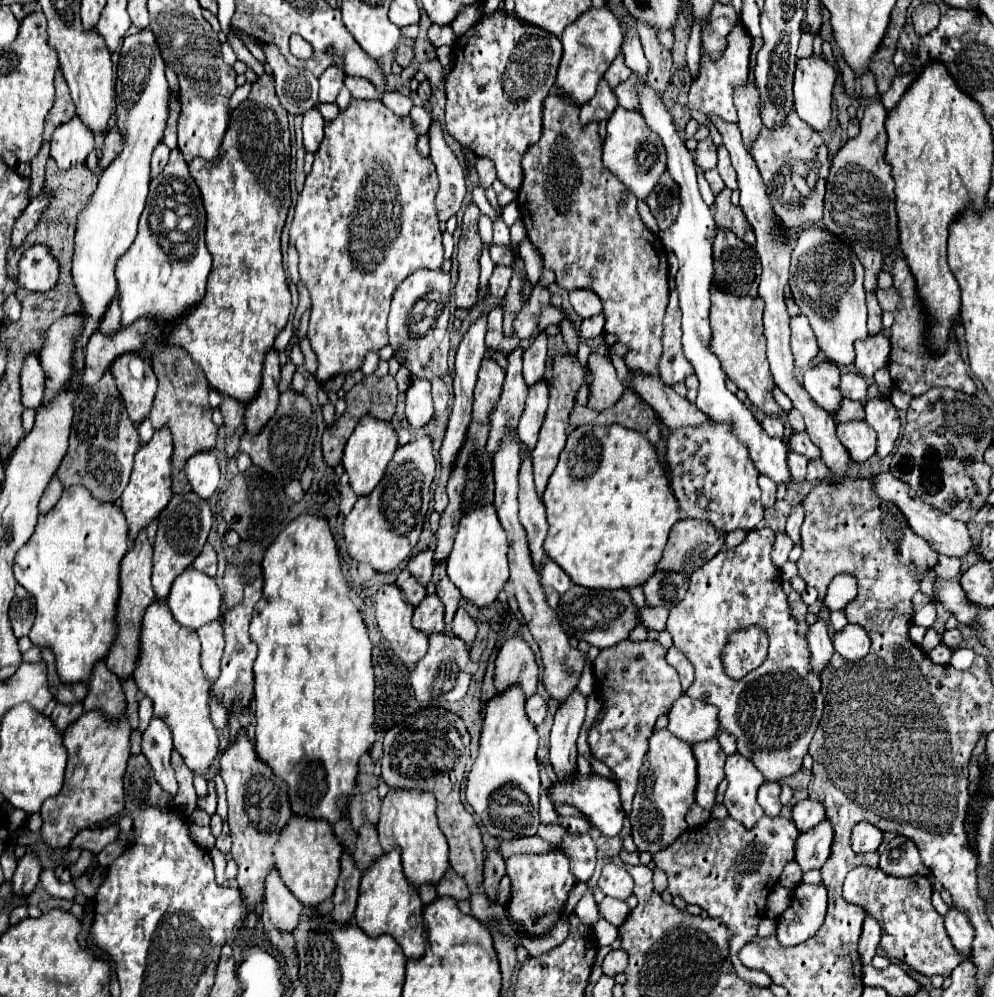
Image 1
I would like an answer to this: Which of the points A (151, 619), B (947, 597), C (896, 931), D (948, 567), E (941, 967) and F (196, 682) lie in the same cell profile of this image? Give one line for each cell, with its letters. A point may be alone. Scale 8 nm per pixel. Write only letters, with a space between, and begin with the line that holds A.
A F
B
C E
D

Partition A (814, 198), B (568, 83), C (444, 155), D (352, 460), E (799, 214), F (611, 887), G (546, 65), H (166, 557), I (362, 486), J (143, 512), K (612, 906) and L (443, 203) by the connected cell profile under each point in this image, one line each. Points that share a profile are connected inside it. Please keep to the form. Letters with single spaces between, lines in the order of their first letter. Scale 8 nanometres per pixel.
A E
B
C L
D I
F
G
H
J
K

